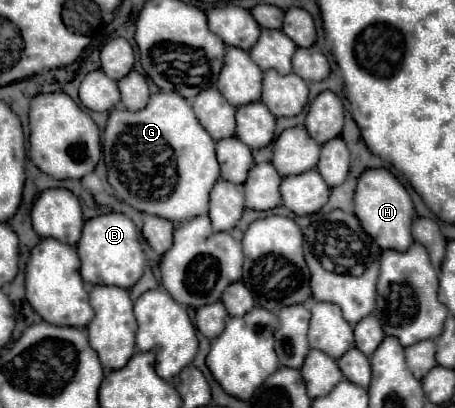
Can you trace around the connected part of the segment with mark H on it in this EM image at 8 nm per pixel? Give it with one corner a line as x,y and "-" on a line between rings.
367,169
359,177
355,189
355,215
359,217
361,227
375,239
381,249
407,251
411,247
411,223
415,219
415,207
407,189
387,169

